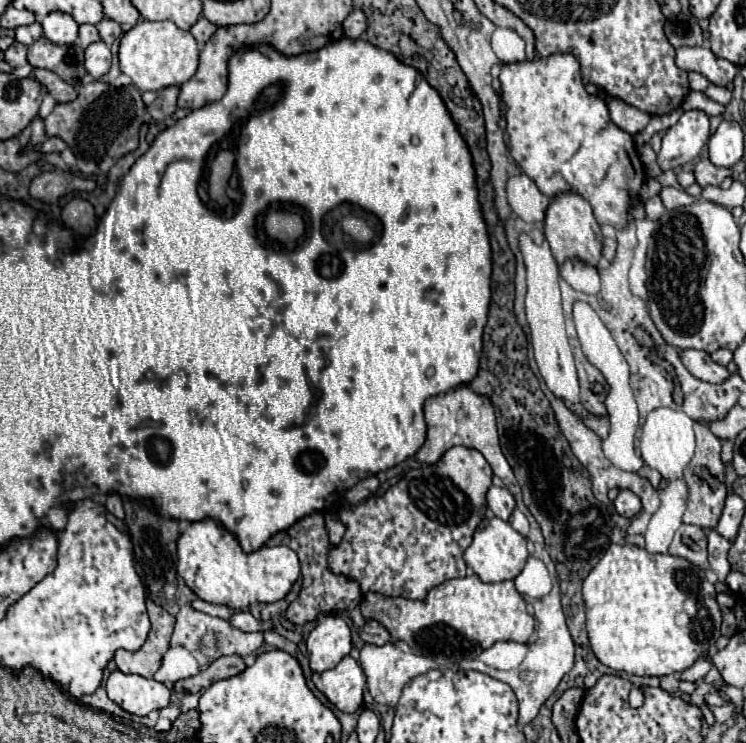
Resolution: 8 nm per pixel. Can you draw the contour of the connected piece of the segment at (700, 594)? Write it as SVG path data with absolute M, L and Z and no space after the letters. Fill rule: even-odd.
M612 544L606 554L602 556L602 560L592 568L592 572L586 576L584 580L584 588L582 588L582 596L586 602L586 630L588 630L588 638L590 638L590 646L594 650L594 654L598 656L598 660L602 664L606 664L608 668L614 668L616 672L628 672L628 674L636 674L636 676L668 676L674 672L684 672L686 668L690 668L704 652L710 650L712 644L716 644L716 640L720 638L720 624L722 624L722 614L716 602L716 590L714 584L710 584L706 580L706 572L694 564L690 564L688 560L680 558L680 556L672 556L672 554L650 554L644 548L632 546L632 544Z

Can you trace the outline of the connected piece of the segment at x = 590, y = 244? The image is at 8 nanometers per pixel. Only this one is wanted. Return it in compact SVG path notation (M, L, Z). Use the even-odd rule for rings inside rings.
M576 192L558 194L546 210L544 226L546 226L546 240L552 248L558 266L562 266L566 260L580 260L594 268L598 266L598 260L602 256L602 232L592 214L590 204L582 196L578 196Z

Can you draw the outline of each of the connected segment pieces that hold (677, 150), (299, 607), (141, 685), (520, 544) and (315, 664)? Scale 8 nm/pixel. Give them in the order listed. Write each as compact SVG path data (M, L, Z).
M688 110L680 116L678 124L670 126L670 138L662 138L662 148L658 152L658 164L662 170L680 168L686 162L698 158L700 150L708 142L710 122L700 110Z
M310 514L300 518L296 524L292 524L288 530L278 532L276 536L272 536L268 540L270 546L278 546L284 544L288 548L292 548L298 558L300 558L300 568L302 568L302 588L300 594L294 602L290 602L288 610L286 610L286 618L294 624L306 624L306 622L314 622L316 616L320 612L340 612L340 610L352 610L360 604L362 594L360 594L360 584L348 576L342 574L334 574L328 568L328 550L330 550L330 540L328 540L328 530L324 524L324 514Z
M114 670L106 682L108 696L126 712L146 716L152 710L160 710L170 702L170 690L154 678L138 674L124 674Z
M496 516L492 518L484 518L474 536L472 536L472 544L464 550L464 562L474 570L474 574L478 574L478 578L482 582L502 582L502 580L514 580L514 576L518 576L518 572L522 572L524 564L528 558L528 540L524 536L520 536L510 522L504 522Z
M326 616L310 632L306 646L310 654L310 668L314 672L330 670L352 650L350 628L340 616Z

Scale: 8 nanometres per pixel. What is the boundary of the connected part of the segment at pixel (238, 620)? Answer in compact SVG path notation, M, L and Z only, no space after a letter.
M232 610L232 616L228 620L234 628L244 630L244 632L266 632L272 630L272 622L264 622L264 620L256 620L248 610Z

